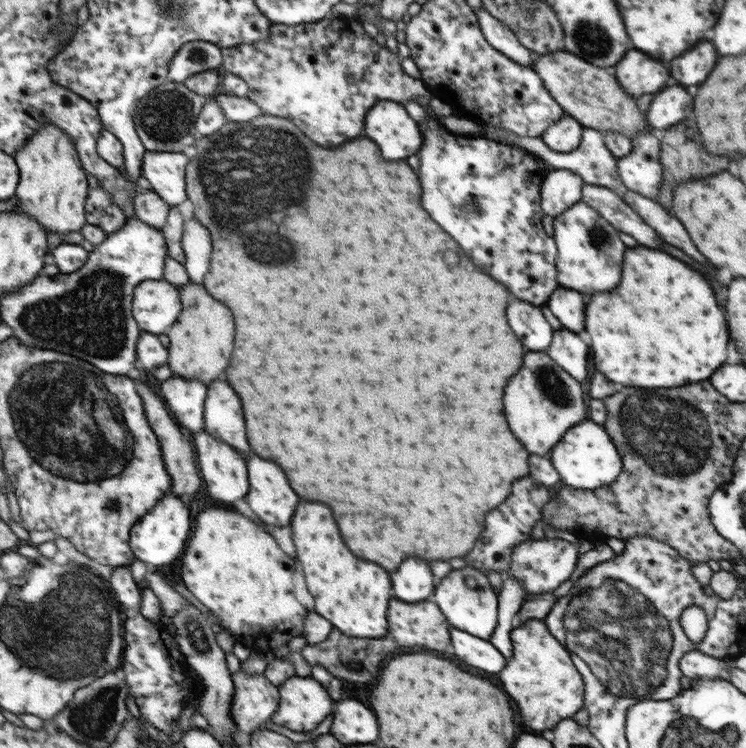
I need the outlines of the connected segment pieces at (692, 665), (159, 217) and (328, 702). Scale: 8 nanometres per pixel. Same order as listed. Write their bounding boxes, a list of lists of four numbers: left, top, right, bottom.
[[680,649,730,680],[135,191,173,229],[273,676,332,732]]

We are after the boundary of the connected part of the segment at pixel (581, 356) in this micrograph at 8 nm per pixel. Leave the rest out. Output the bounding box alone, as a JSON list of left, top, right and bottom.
[545,329,588,382]

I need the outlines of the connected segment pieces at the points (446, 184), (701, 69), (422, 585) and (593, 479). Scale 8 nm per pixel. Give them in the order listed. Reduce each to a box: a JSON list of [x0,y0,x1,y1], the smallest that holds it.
[[418,118,558,307],[670,42,718,86],[394,558,434,602],[548,420,622,490]]

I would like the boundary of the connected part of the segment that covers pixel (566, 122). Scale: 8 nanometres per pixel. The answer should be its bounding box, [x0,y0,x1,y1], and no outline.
[541,113,583,152]

